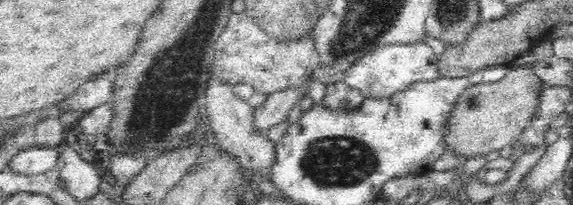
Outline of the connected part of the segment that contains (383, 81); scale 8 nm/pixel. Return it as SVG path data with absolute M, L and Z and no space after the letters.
M421 41L410 45L387 45L370 52L345 71L344 81L348 86L358 89L365 98L390 100L398 92L408 90L412 84L434 82L444 77L444 73L438 69L438 55L426 42Z

